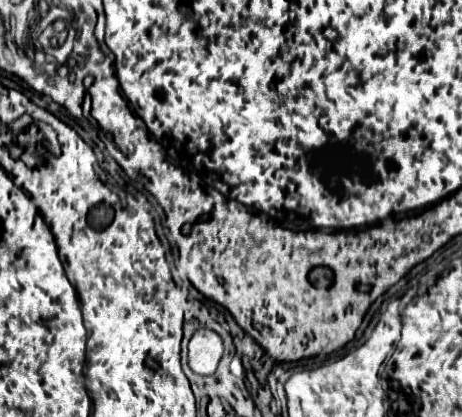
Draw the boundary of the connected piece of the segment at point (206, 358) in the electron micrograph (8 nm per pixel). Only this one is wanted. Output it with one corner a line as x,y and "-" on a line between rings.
198,329
190,343
188,343
190,355
188,365
198,375
212,375
218,367
218,361
222,359
222,339
212,329

